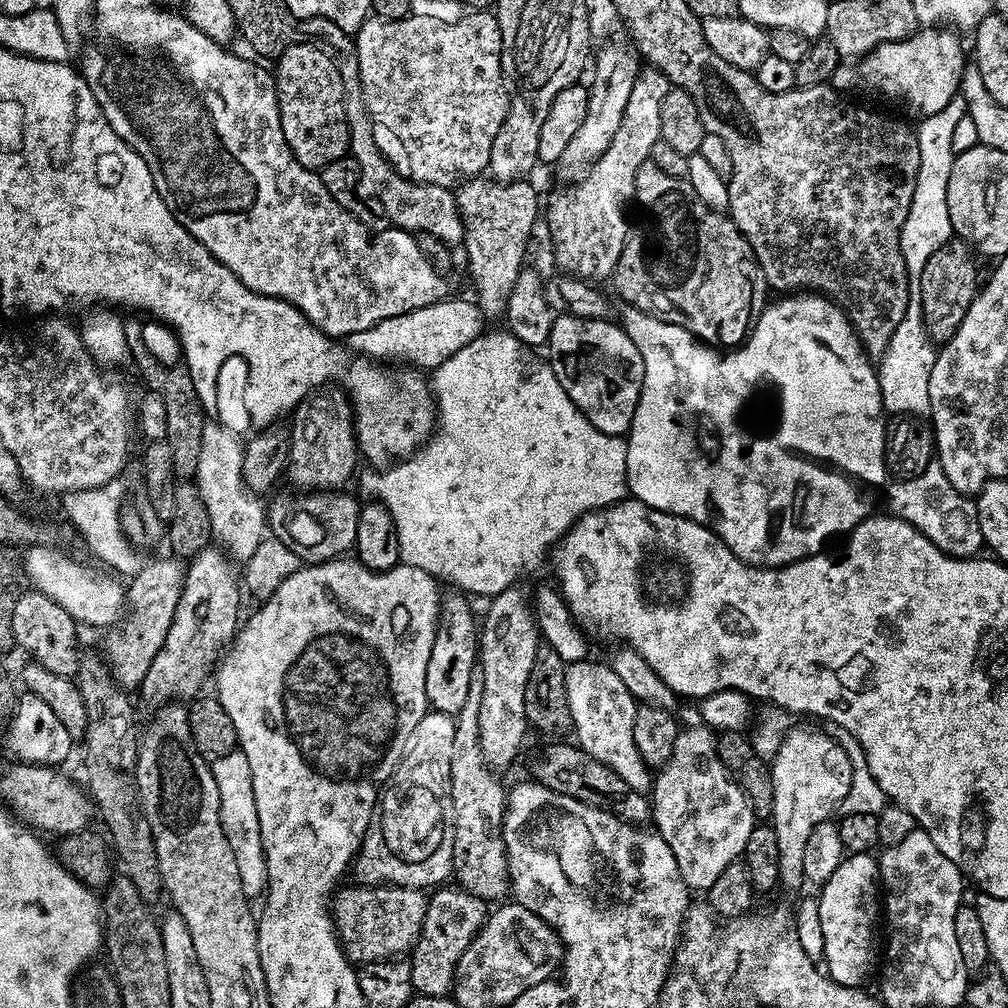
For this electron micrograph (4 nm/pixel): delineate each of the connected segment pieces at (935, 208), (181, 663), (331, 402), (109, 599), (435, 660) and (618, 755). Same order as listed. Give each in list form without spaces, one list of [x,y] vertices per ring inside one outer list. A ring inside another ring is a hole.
[[[924,118],[915,129],[920,151],[918,166],[918,182],[914,186],[914,198],[910,202],[910,214],[906,214],[906,222],[902,226],[900,245],[904,255],[904,269],[909,277],[918,278],[922,274],[922,266],[926,266],[930,254],[938,250],[947,240],[953,239],[954,233],[950,214],[946,206],[946,186],[950,182],[950,170],[954,153],[954,123],[951,119]]]
[[[209,546],[192,557],[184,573],[181,598],[178,600],[177,610],[174,611],[169,633],[138,687],[138,692],[144,695],[146,703],[163,706],[184,698],[180,696],[195,697],[203,689],[200,687],[203,686],[204,679],[213,675],[222,659],[222,653],[235,641],[241,627],[240,592],[242,594],[242,580],[238,575],[237,565],[219,547]]]
[[[317,390],[304,397],[291,413],[286,480],[301,493],[340,490],[357,471],[358,445],[351,403],[343,391]]]
[[[32,546],[22,556],[22,572],[33,589],[58,602],[66,614],[70,614],[81,625],[89,624],[92,628],[107,629],[121,619],[125,611],[125,585],[119,584],[115,575],[107,571],[95,572],[84,564],[55,552],[52,546]]]
[[[452,594],[441,599],[440,621],[436,623],[434,646],[430,646],[430,662],[426,662],[426,698],[429,709],[455,717],[466,703],[470,694],[470,678],[478,674],[478,653],[480,637],[478,620],[472,617],[469,597],[464,594]]]
[[[585,658],[565,667],[564,685],[579,748],[618,774],[630,789],[651,793],[653,773],[642,762],[638,746],[634,746],[634,714],[638,701],[622,686],[622,678],[618,678],[607,663],[595,664],[592,658]]]

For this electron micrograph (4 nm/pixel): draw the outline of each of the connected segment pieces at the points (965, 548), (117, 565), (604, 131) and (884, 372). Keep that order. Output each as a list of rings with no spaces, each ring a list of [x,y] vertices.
[[[933,458],[922,470],[922,474],[897,479],[896,484],[889,483],[887,511],[899,520],[908,520],[934,546],[938,546],[950,556],[957,558],[972,558],[982,548],[978,514],[975,499],[961,494],[950,486],[950,478],[942,470],[939,460]]]
[[[114,479],[100,488],[86,491],[70,491],[61,495],[62,508],[71,522],[84,538],[89,550],[102,562],[107,569],[117,575],[131,578],[142,569],[144,562],[140,560],[135,545],[124,534],[123,510],[124,486],[121,479]]]
[[[609,39],[600,48],[600,53],[595,53],[594,63],[590,68],[592,84],[587,85],[588,101],[586,102],[586,118],[582,126],[574,133],[570,146],[562,153],[559,167],[587,169],[602,153],[608,149],[618,132],[622,114],[626,110],[626,102],[630,102],[630,94],[634,90],[634,82],[642,71],[642,57],[627,39]]]
[[[923,303],[909,306],[894,334],[890,334],[886,350],[878,357],[876,377],[884,399],[885,413],[900,412],[896,414],[907,414],[912,418],[924,418],[931,413],[930,370],[936,361],[937,351],[937,345],[926,334]]]

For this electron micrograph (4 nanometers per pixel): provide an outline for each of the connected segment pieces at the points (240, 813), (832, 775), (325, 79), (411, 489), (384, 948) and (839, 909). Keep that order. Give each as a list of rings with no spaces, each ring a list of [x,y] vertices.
[[[237,750],[226,754],[226,758],[211,761],[211,766],[214,782],[218,782],[222,830],[230,842],[230,850],[234,850],[234,862],[238,862],[238,874],[242,878],[244,891],[248,894],[263,893],[266,888],[264,851],[258,826],[258,806],[254,806],[254,782],[250,774],[250,762],[246,762],[244,752]]]
[[[796,728],[784,733],[784,741],[778,746],[775,756],[771,757],[772,785],[774,786],[774,802],[770,825],[778,838],[778,874],[779,883],[805,883],[802,870],[802,857],[806,854],[806,842],[814,831],[814,826],[825,823],[831,812],[835,813],[840,803],[848,797],[852,785],[852,763],[835,735],[827,736],[824,732],[815,732],[812,728]]]
[[[295,44],[285,48],[282,56],[277,59],[277,68],[274,68],[276,101],[278,102],[279,118],[282,122],[282,134],[290,146],[290,150],[298,158],[298,162],[302,162],[302,166],[319,170],[330,162],[341,159],[349,151],[343,75],[339,65],[330,54],[328,56],[314,46]]]
[[[488,330],[474,338],[468,346],[463,346],[462,350],[446,358],[431,373],[430,387],[434,393],[438,413],[438,423],[432,439],[417,452],[395,461],[383,470],[359,473],[359,476],[361,475],[359,495],[369,501],[384,504],[394,518],[394,526],[398,530],[400,563],[409,564],[418,570],[426,570],[441,581],[449,580],[456,587],[453,589],[472,598],[475,596],[491,598],[502,594],[502,590],[513,587],[519,581],[516,580],[519,576],[528,576],[539,566],[544,551],[546,556],[549,548],[559,541],[564,533],[569,532],[580,517],[594,508],[609,508],[611,504],[619,504],[629,495],[626,470],[627,439],[624,436],[602,434],[602,430],[595,428],[586,418],[586,414],[582,414],[582,410],[568,397],[566,390],[562,390],[562,382],[558,382],[547,359],[540,357],[539,360],[536,355],[533,349],[507,330],[501,332]]]
[[[353,883],[351,887],[341,887],[330,901],[332,923],[336,925],[344,957],[353,965],[363,966],[373,964],[375,960],[390,960],[411,953],[420,936],[422,922],[426,918],[428,896],[419,888],[403,888],[393,884],[369,886]]]
[[[848,854],[845,855],[844,861],[838,866],[838,870],[834,870],[834,874],[830,874],[830,878],[823,886],[819,889],[818,892],[819,899],[819,917],[822,924],[822,937],[825,942],[825,950],[823,963],[828,963],[828,968],[826,967],[827,975],[830,977],[833,982],[840,984],[843,988],[860,988],[863,985],[863,980],[867,978],[868,975],[872,972],[872,967],[877,967],[878,956],[876,960],[876,927],[881,927],[882,924],[882,888],[880,883],[880,866],[877,860],[877,857],[872,854]]]

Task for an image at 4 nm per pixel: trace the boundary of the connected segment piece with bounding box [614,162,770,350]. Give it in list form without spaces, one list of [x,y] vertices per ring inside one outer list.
[[[651,162],[638,170],[634,200],[637,205],[640,203],[640,221],[637,224],[635,221],[629,231],[628,241],[616,263],[617,292],[629,296],[632,299],[629,301],[636,306],[669,304],[684,315],[683,323],[697,340],[724,350],[739,348],[763,314],[770,289],[750,242],[740,233],[731,215],[707,208],[702,198],[694,194],[694,186],[690,186],[687,178],[662,174]]]

